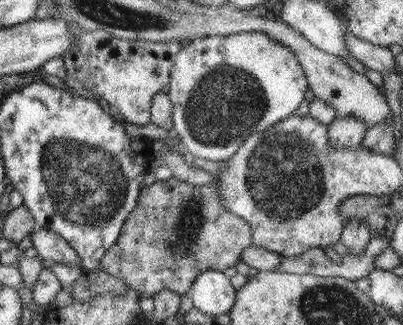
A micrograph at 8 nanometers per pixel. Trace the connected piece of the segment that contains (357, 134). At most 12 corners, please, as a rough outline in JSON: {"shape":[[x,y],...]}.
{"shape":[[353,116],[328,124],[333,148],[360,146],[365,124]]}

